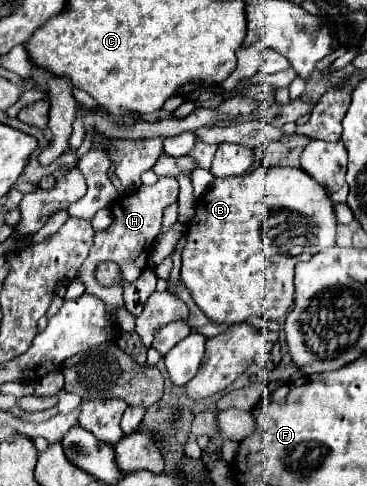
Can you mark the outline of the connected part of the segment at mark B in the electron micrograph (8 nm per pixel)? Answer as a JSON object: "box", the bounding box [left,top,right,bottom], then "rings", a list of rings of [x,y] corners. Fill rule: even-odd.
{"box":[181,166,335,324],"rings":[[[261,166],[259,170],[251,172],[251,174],[243,174],[243,176],[231,176],[231,178],[217,178],[211,186],[211,190],[207,194],[203,194],[197,202],[197,212],[191,218],[191,222],[187,224],[187,244],[183,248],[183,266],[181,266],[181,280],[183,284],[189,288],[193,302],[197,304],[197,308],[211,320],[217,324],[235,324],[235,322],[243,322],[247,318],[267,318],[267,320],[279,320],[283,318],[289,308],[293,306],[293,270],[297,262],[303,260],[311,260],[317,252],[335,246],[335,212],[333,212],[333,202],[329,200],[329,194],[325,192],[325,188],[321,188],[321,184],[317,184],[303,168],[291,168],[291,166],[271,166],[265,168]]]}

